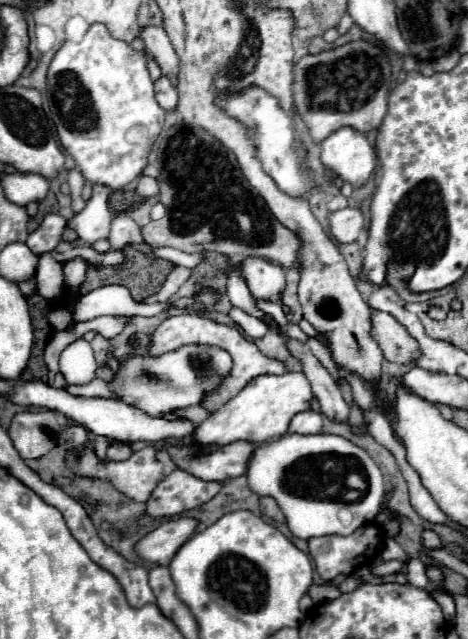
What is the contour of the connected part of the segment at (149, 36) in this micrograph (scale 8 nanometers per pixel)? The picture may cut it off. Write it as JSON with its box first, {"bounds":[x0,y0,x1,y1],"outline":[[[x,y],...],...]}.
{"bounds":[140,26,180,82],"outline":[[[146,26],[146,28],[140,30],[140,38],[144,40],[148,54],[158,62],[162,74],[168,76],[172,82],[176,82],[180,60],[178,60],[176,52],[174,52],[172,42],[166,36],[166,32],[162,28],[158,28],[158,26]]]}

